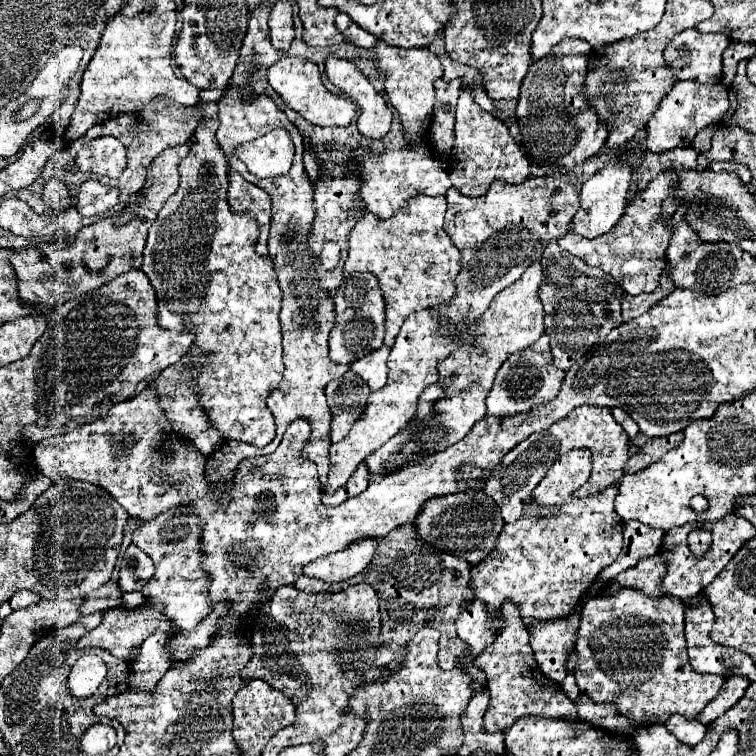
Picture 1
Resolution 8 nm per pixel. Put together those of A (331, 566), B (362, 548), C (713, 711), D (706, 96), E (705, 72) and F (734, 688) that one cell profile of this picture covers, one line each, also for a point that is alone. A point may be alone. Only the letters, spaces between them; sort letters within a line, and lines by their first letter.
A B
C F
D
E

